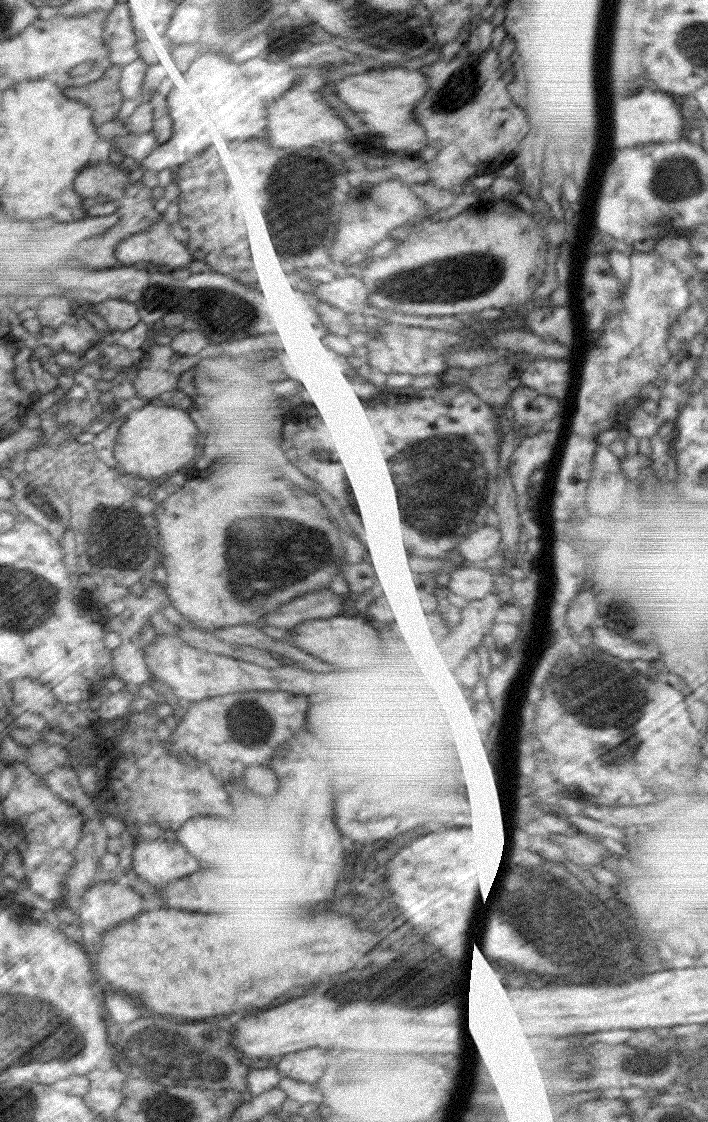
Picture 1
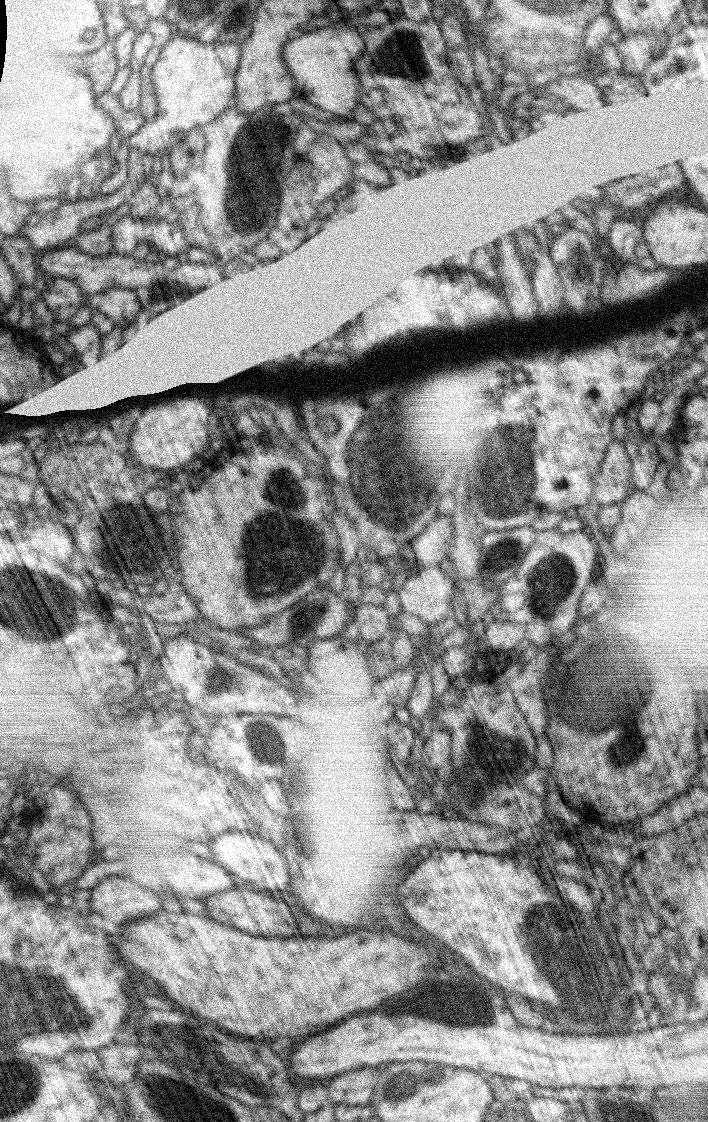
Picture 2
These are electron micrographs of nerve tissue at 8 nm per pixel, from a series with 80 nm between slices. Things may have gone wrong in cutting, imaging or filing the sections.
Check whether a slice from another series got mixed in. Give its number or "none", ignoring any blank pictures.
none

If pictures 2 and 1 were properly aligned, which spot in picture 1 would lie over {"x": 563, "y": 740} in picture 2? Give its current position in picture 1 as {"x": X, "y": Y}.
{"x": 548, "y": 724}

